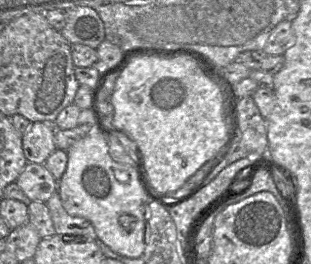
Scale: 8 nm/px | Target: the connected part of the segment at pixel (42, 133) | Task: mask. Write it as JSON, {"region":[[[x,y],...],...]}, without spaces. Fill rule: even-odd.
{"region":[[[33,122],[22,136],[25,158],[28,162],[44,164],[54,152],[55,127],[53,123]]]}

